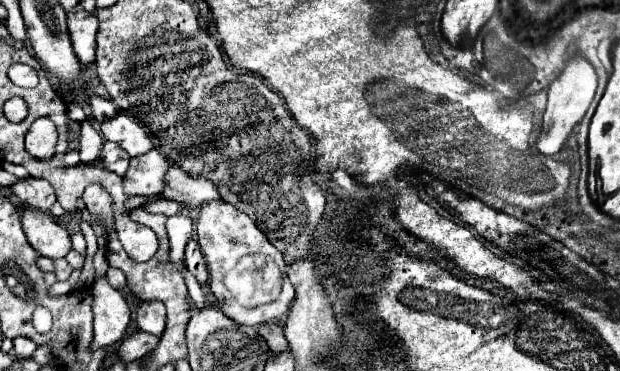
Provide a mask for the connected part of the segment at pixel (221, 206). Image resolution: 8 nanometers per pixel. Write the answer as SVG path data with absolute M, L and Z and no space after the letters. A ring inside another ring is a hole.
M215 200L201 206L197 222L197 242L209 270L209 286L217 300L223 300L223 312L237 324L257 326L287 316L295 300L295 290L285 274L281 252L265 238L255 222L235 206ZM269 260L275 260L281 282L269 278Z

